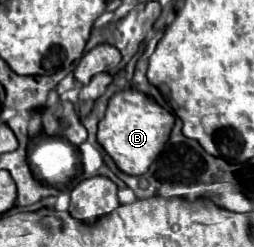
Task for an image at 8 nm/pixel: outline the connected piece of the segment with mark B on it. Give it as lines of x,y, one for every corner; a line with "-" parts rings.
122,90
110,98
106,116
98,124
98,144
106,150
106,154
124,174
142,176
162,152
170,136
172,124
174,116
162,106
158,106
154,100
136,90

